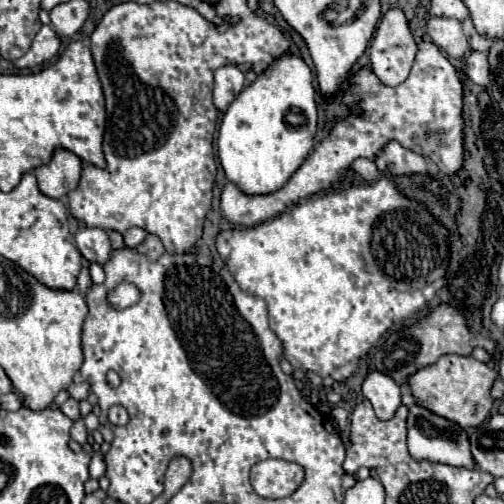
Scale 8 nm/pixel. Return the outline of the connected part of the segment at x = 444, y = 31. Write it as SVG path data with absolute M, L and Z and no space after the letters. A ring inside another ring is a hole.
M431 17L427 23L431 41L443 49L449 57L463 57L469 51L469 43L461 31L461 23L445 17Z

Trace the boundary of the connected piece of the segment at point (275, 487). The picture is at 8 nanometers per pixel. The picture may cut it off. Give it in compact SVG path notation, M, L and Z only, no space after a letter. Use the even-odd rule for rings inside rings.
M283 459L259 461L251 469L251 485L259 497L283 499L289 497L304 478L303 468Z

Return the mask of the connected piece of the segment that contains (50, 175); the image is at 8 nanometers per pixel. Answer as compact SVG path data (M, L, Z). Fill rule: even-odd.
M55 149L51 161L47 165L35 167L33 175L37 177L43 195L61 199L79 185L81 169L81 159L75 153L67 149Z

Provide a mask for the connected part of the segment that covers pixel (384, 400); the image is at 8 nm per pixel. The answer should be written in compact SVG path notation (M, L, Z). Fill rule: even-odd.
M379 371L367 375L363 381L363 395L371 401L373 411L381 421L389 421L401 405L401 387Z

